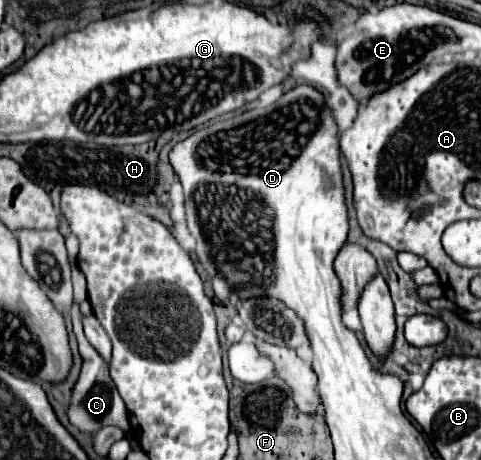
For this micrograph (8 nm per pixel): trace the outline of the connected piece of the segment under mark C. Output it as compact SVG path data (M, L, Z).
M73 307L71 309L71 319L73 319L73 331L77 335L77 343L79 343L79 353L81 353L81 359L83 359L83 367L81 367L81 373L79 373L79 379L73 387L73 395L71 395L71 401L69 401L69 407L67 407L67 419L73 427L77 427L81 433L97 433L101 427L107 427L107 425L113 425L113 427L119 427L123 433L129 433L129 421L127 421L127 411L125 411L125 403L123 399L119 397L119 391L109 375L109 365L99 359L97 351L89 345L89 341L85 339L83 335L83 323L81 323L81 317L79 317L79 309Z

